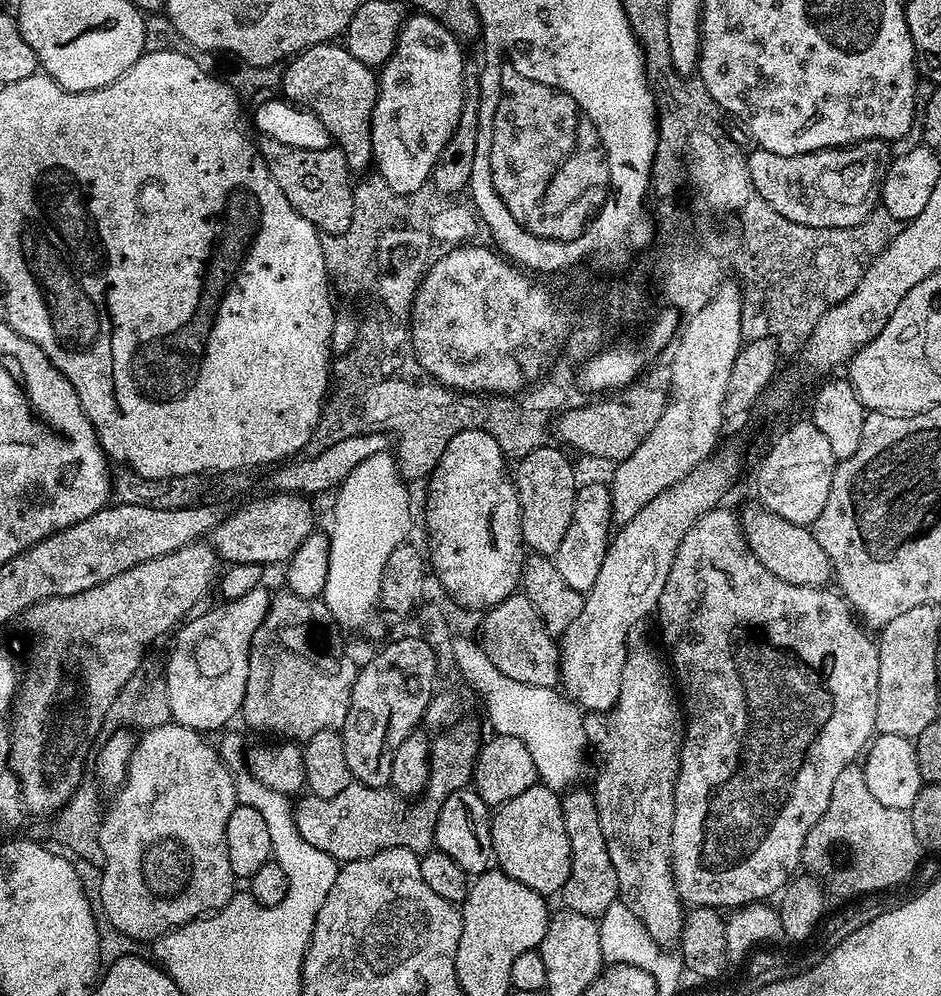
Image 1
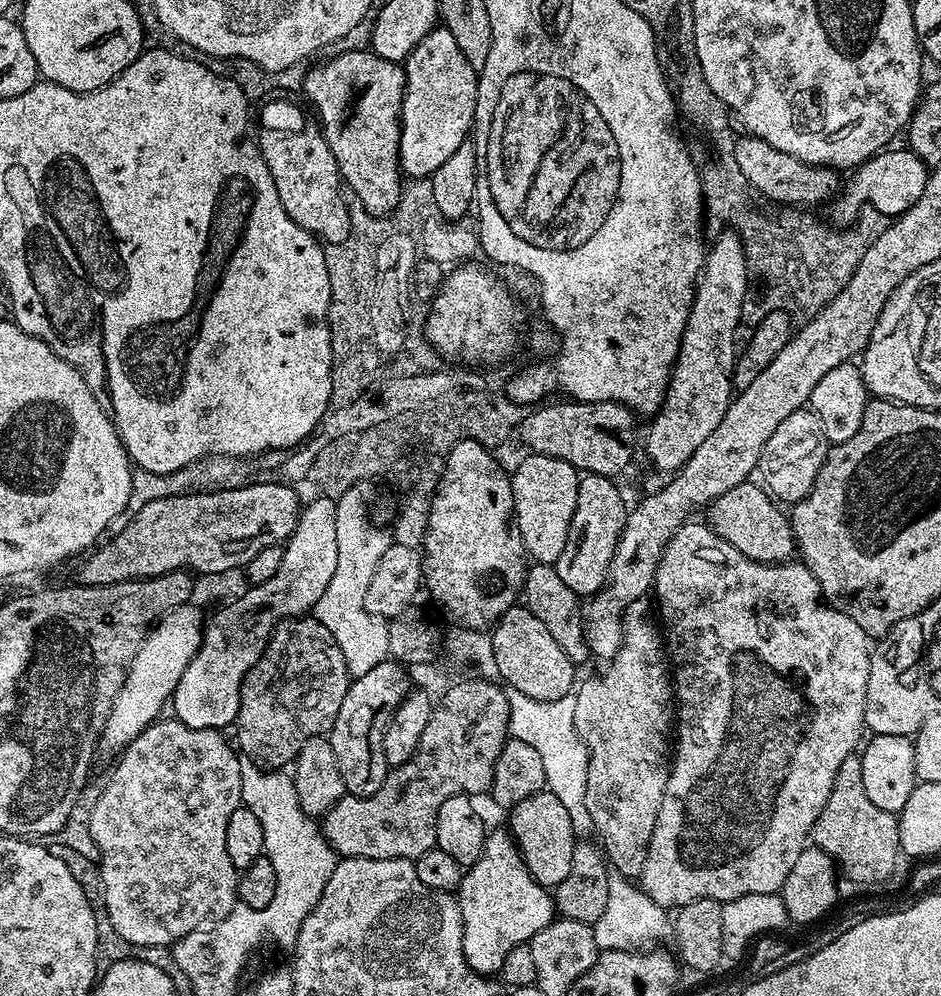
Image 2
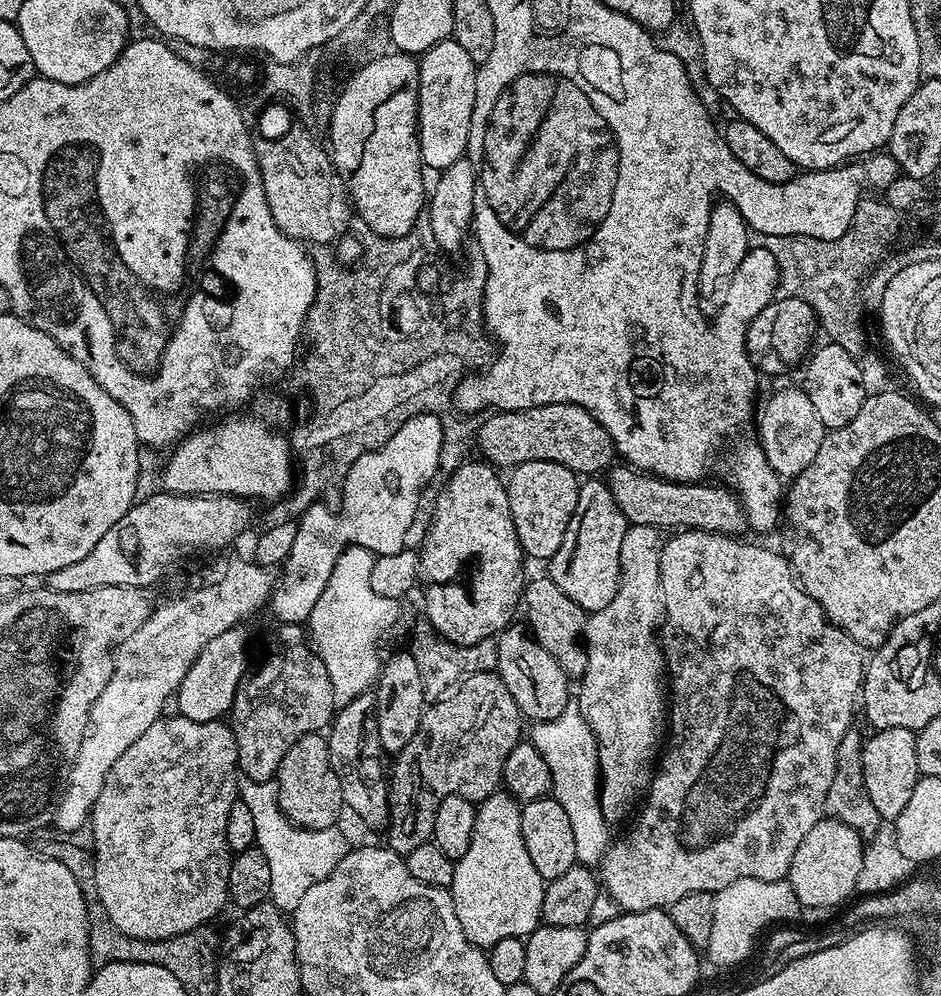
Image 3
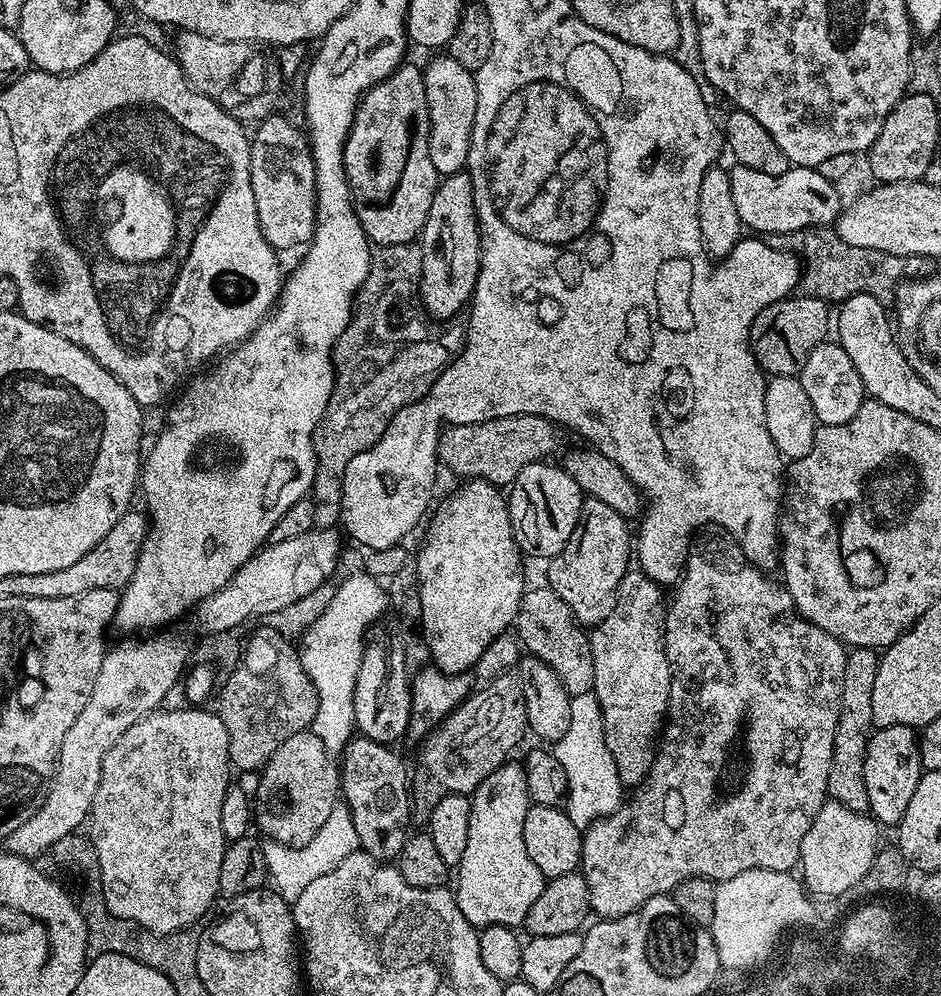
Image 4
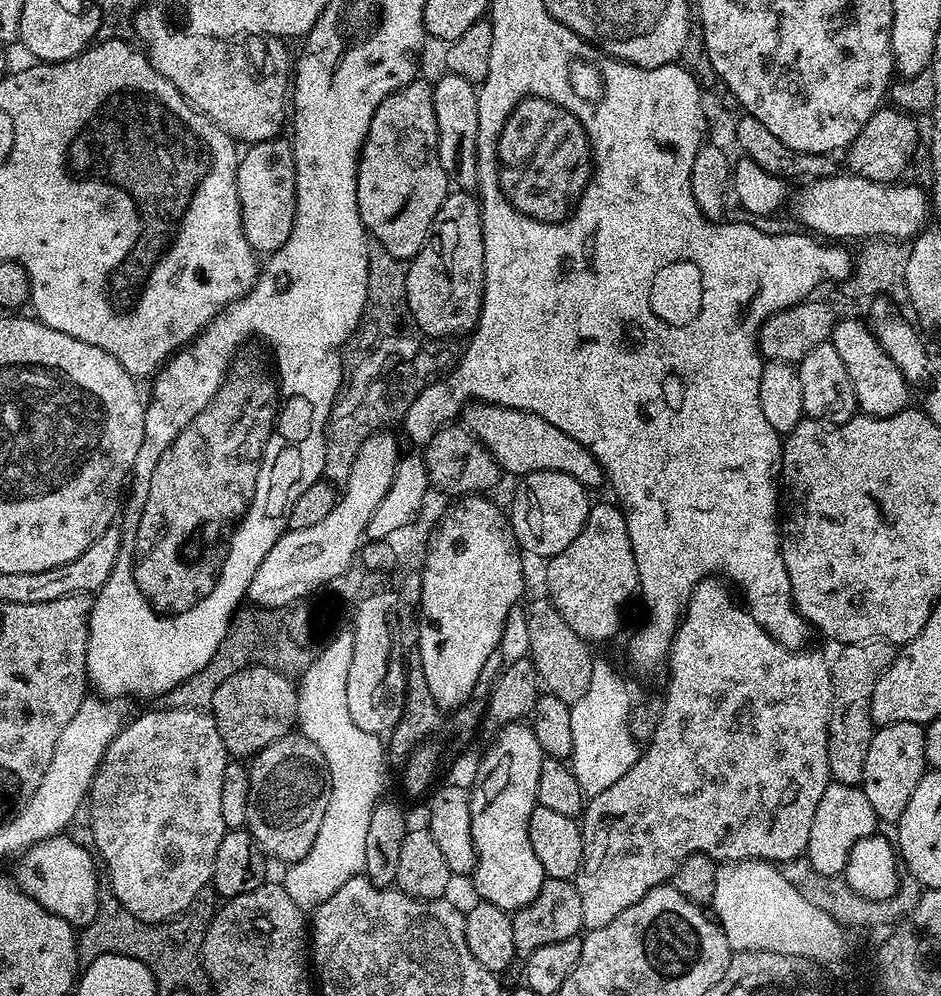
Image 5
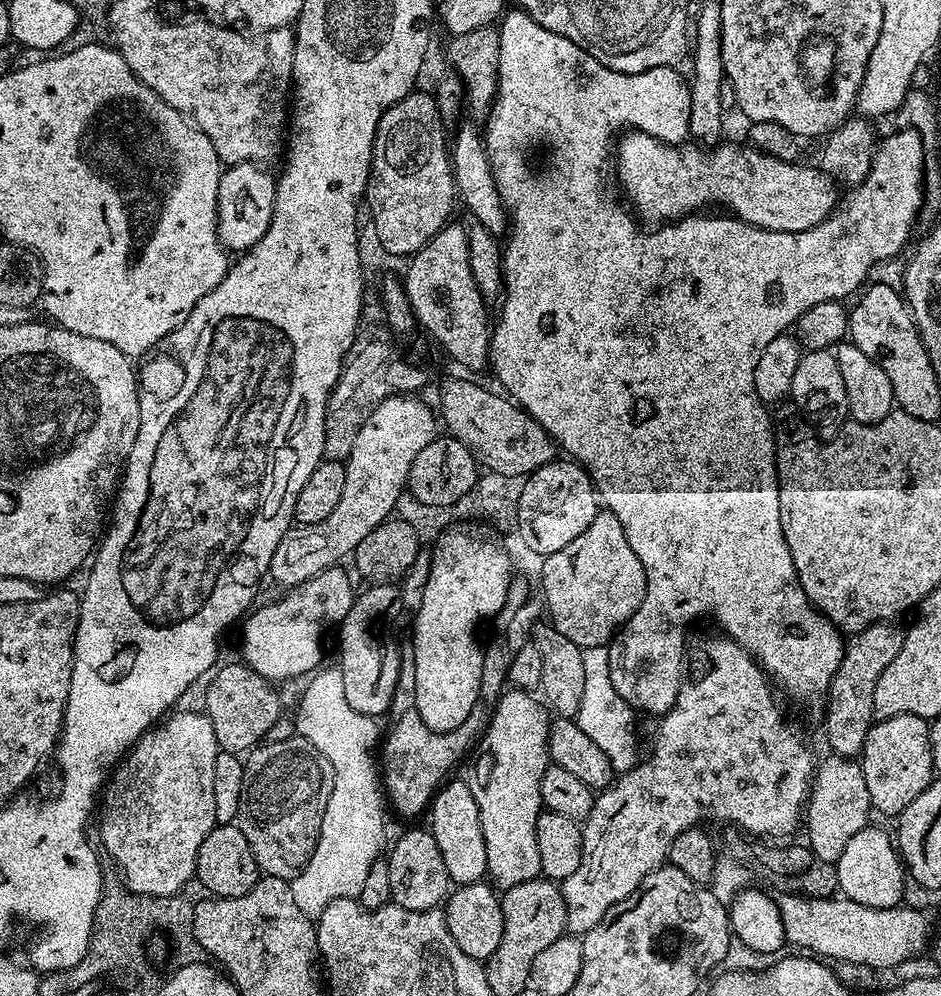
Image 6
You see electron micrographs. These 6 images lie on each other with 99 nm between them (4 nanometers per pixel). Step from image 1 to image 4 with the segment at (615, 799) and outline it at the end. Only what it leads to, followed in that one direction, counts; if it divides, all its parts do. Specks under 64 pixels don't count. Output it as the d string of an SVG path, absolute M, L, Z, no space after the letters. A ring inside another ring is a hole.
M638 568L625 572L616 591L615 604L610 614L589 631L591 658L594 660L593 695L599 702L603 714L604 737L610 747L611 756L618 766L621 785L635 786L648 775L657 757L658 741L661 737L668 713L672 668L665 652L664 628L667 616L663 589Z

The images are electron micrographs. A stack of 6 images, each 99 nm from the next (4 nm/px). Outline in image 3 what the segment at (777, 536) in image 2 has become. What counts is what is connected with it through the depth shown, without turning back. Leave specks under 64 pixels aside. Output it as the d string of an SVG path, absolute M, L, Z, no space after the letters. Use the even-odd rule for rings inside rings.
M631 466L623 467L613 467L607 473L606 483L614 494L614 502L618 502L618 510L622 510L629 525L654 526L663 530L720 532L724 536L736 536L740 531L745 531L744 506L731 487L719 488L709 482L678 484L675 480L662 480Z

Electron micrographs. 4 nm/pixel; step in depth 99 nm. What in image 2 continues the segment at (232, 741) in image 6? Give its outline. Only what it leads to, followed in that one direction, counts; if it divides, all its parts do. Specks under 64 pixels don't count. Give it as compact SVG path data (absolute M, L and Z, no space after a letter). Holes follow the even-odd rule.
M315 615L283 620L242 682L234 725L239 751L257 768L287 769L309 738L331 732L349 683L342 652Z

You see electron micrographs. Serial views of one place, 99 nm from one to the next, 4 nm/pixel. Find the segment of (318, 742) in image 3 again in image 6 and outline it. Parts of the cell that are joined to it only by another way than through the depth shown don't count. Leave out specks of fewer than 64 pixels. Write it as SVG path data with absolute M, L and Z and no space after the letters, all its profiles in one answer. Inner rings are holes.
M299 734L286 738L285 741L261 743L247 753L242 794L234 823L242 830L242 834L246 834L246 842L250 842L250 850L254 850L254 858L263 875L291 882L303 870L306 862L310 862L320 837L322 814L326 810L326 802L333 786L334 770L330 762L326 762L326 758L322 758L322 754L314 750L310 741Z

